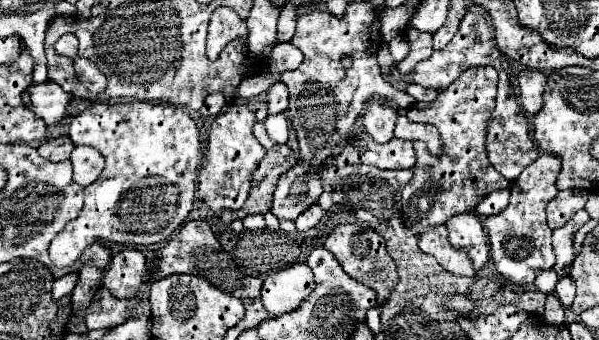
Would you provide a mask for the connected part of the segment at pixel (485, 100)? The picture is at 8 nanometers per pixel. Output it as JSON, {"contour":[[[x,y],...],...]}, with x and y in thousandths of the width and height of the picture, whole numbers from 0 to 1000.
{"contour":[[[796,194],[786,200],[780,212],[773,212],[746,265],[740,265],[723,300],[716,306],[699,306],[686,312],[679,324],[679,347],[686,359],[710,359],[710,365],[723,365],[730,371],[733,394],[736,394],[736,418],[743,447],[720,476],[696,476],[689,494],[689,524],[686,535],[673,553],[673,641],[676,659],[683,659],[683,671],[699,688],[706,682],[706,671],[726,665],[726,659],[743,659],[753,635],[766,629],[766,624],[790,621],[793,615],[793,588],[800,588],[800,576],[813,576],[813,565],[823,559],[836,559],[836,553],[850,553],[850,529],[843,529],[826,494],[820,494],[816,471],[813,471],[813,441],[810,441],[810,365],[823,335],[826,318],[826,276],[830,276],[830,212],[820,194]]]}

